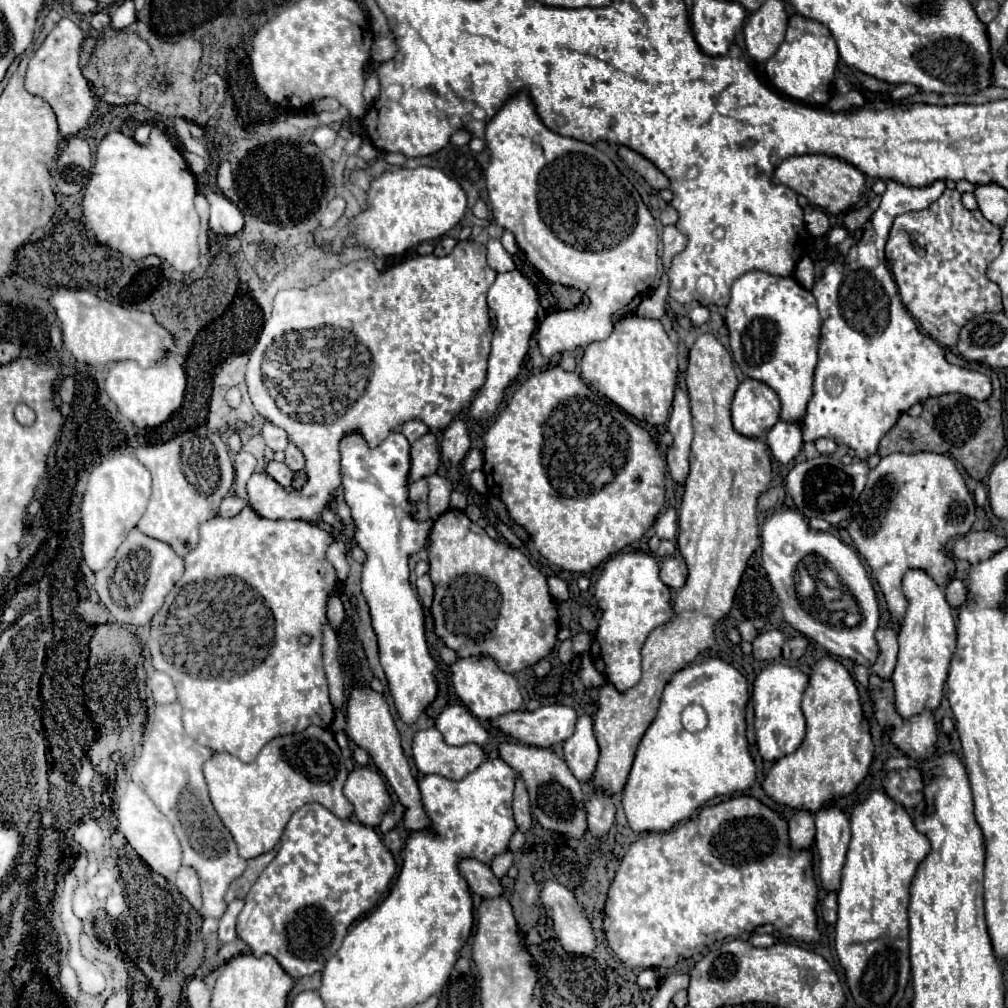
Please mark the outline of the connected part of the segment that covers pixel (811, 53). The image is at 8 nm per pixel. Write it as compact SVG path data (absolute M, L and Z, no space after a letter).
M794 14L790 16L784 42L780 44L776 54L766 62L766 74L780 94L800 100L804 104L824 106L830 100L838 58L840 54L830 30L820 22Z

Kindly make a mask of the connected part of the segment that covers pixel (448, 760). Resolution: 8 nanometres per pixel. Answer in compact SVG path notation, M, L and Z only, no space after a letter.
M436 728L418 730L414 734L412 754L420 774L438 774L450 780L462 780L486 760L478 744L448 746Z

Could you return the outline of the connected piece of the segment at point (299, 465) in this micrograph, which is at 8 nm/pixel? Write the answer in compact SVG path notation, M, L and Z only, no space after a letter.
M288 444L284 454L286 454L286 464L288 464L288 468L292 472L298 472L298 470L304 468L304 456L302 456L302 452L294 444Z

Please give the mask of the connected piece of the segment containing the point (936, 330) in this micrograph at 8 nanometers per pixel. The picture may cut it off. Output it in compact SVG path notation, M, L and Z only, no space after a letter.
M944 190L942 196L926 210L906 212L896 216L886 244L886 262L898 284L900 298L906 310L920 322L920 326L940 344L956 346L958 334L966 322L984 312L1000 312L1002 298L994 282L986 278L986 268L1002 252L1002 228L988 222L980 210L966 210L960 202L958 190Z

